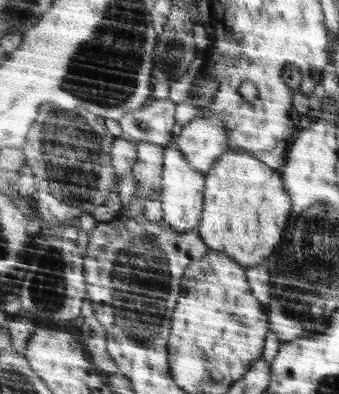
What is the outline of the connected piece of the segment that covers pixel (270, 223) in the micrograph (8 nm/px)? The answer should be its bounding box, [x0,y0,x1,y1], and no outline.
[201,150,294,265]

